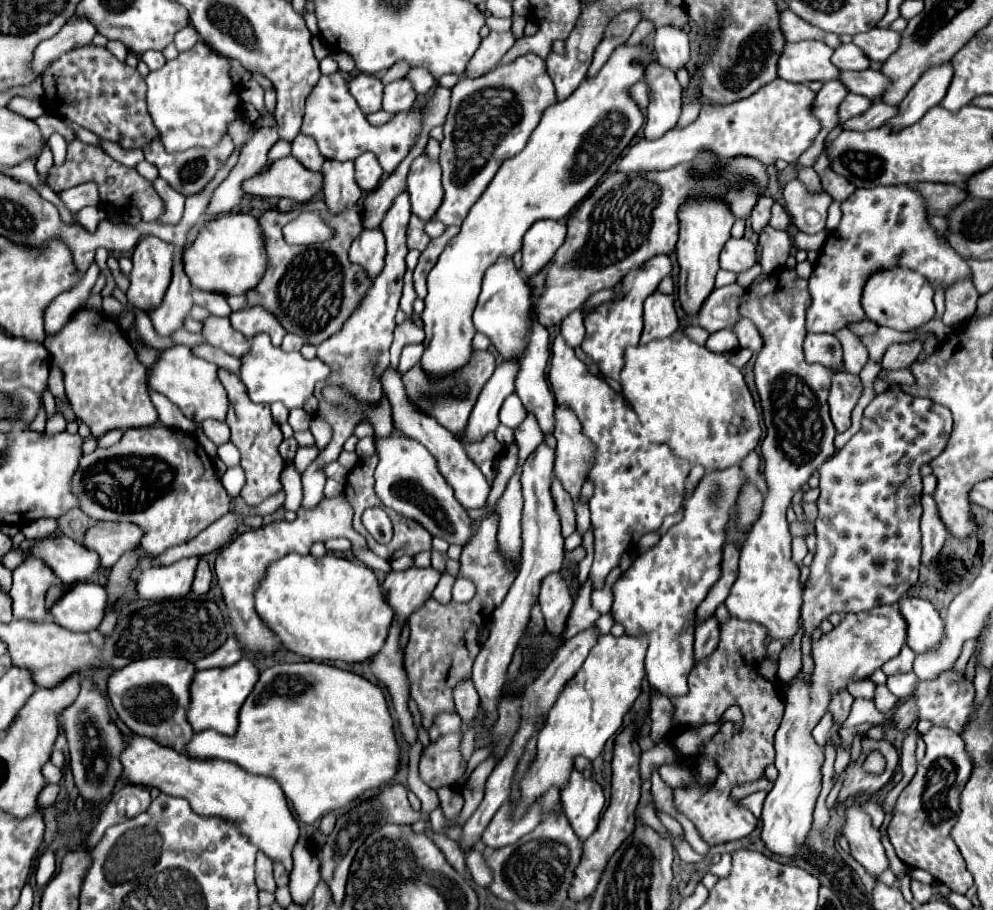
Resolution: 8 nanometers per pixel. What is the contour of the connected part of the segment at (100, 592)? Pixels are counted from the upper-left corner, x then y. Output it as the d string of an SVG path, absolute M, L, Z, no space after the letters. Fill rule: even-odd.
M79 582L51 606L53 622L71 632L91 632L99 626L107 606L105 588L95 582Z

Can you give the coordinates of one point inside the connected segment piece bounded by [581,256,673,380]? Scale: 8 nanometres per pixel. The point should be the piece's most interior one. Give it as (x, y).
(612, 327)

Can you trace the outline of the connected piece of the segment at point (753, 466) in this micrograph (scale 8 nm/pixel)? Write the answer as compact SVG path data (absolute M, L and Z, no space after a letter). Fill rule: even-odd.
M751 451L742 461L741 468L746 477L750 482L756 484L762 494L767 491L767 484L764 475L760 473L760 456L755 452Z

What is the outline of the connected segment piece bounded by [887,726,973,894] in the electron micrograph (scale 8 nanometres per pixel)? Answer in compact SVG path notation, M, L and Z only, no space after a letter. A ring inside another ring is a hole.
M931 726L931 730L921 738L927 746L925 756L917 764L913 780L897 800L893 820L887 826L887 834L897 856L907 866L927 870L953 892L965 894L973 886L973 876L967 870L959 848L951 840L949 830L953 828L959 814L959 794L971 774L971 760L967 756L963 738L949 728Z

